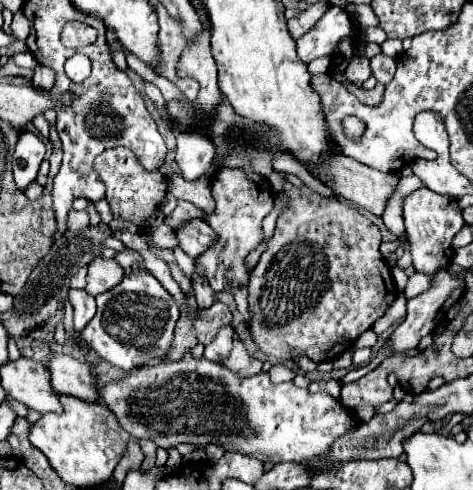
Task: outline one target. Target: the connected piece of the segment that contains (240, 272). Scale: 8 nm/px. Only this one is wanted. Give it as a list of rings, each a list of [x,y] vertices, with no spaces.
[[[221,167],[211,179],[211,193],[215,199],[215,211],[205,217],[211,229],[219,235],[219,243],[205,251],[197,259],[197,269],[207,277],[211,289],[225,291],[227,279],[231,279],[231,289],[235,291],[241,283],[247,283],[249,269],[245,267],[245,257],[261,243],[263,229],[261,221],[273,209],[273,193],[267,179],[255,179],[241,169]]]

